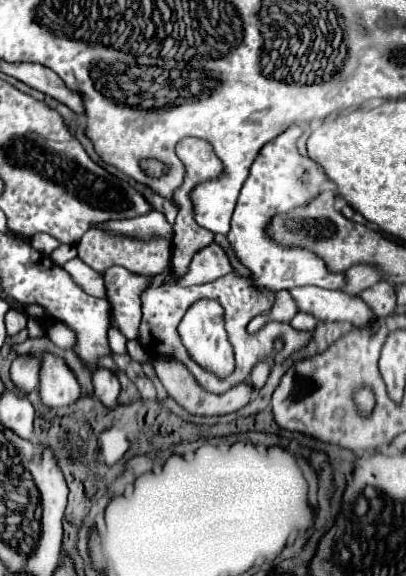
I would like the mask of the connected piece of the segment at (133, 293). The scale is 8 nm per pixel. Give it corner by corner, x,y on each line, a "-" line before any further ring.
112,266
103,272
107,298
113,306
113,320
125,338
137,338
141,322
141,292
149,288
151,276
139,276
122,266

